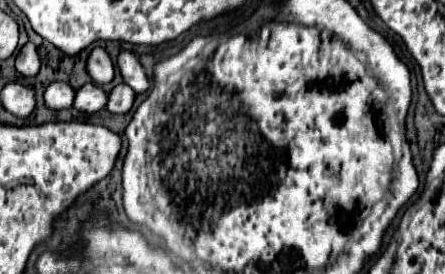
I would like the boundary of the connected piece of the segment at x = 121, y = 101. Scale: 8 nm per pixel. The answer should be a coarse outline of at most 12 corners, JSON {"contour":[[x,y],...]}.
{"contour":[[121,83],[109,93],[105,109],[127,113],[135,93]]}

